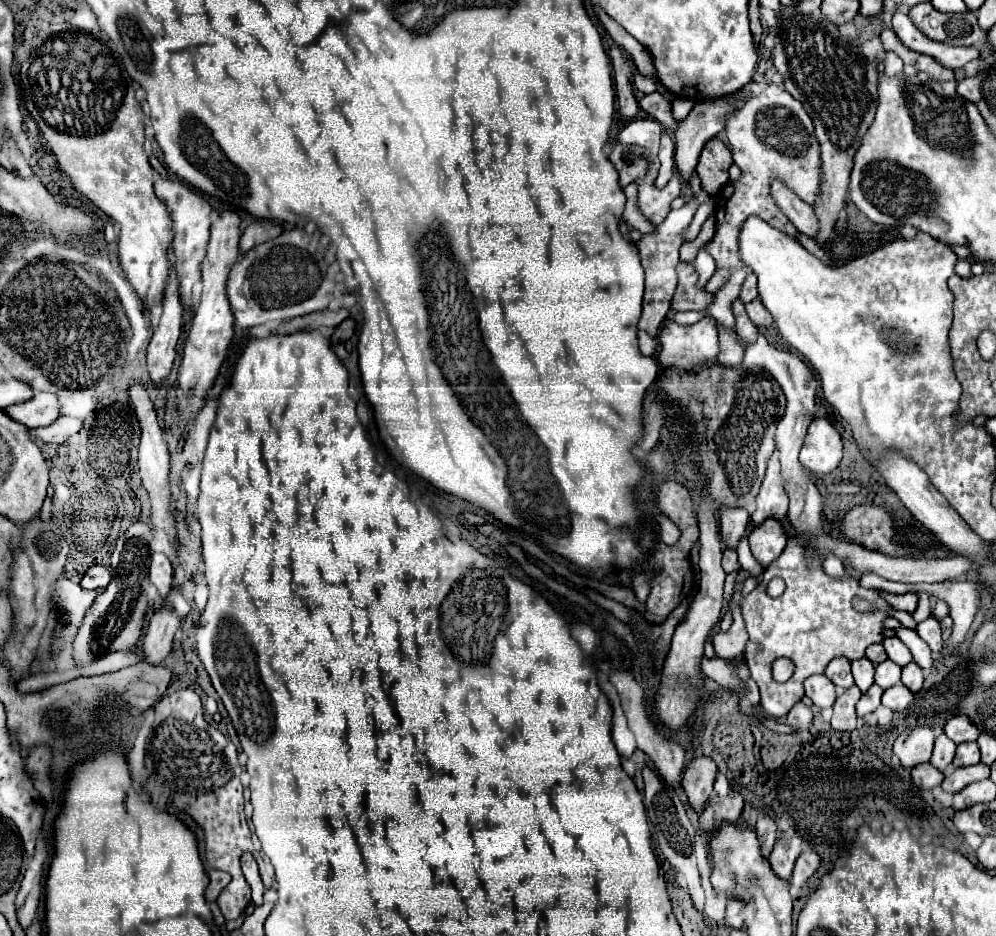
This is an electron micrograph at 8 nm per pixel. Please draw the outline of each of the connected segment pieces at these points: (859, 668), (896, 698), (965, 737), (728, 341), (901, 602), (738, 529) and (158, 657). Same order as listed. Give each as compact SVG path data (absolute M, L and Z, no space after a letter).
M866 657L852 661L852 675L854 675L854 683L858 685L858 689L862 693L866 693L866 689L874 683L874 665L872 665L872 661L868 661Z
M900 683L900 685L894 685L894 687L884 691L882 705L890 707L892 711L902 711L906 705L912 703L912 699L914 699L914 695Z
M956 715L944 725L944 733L958 745L964 741L976 741L980 731L978 727L966 717L966 715Z
M716 323L716 327L718 327L718 337L720 337L718 357L714 357L708 363L696 363L692 367L692 373L700 373L702 369L710 369L714 365L722 365L722 367L740 367L742 365L744 345L738 341L738 335L732 329L728 329L728 327L720 325L720 323Z
M880 591L880 595L888 601L888 605L892 605L894 609L902 609L902 611L908 611L908 613L914 613L916 605L918 605L918 595L914 593L906 593L906 595L894 595L894 593L886 593L886 591Z
M722 509L720 511L720 537L722 543L730 549L736 549L742 535L746 533L748 513L746 509Z
M162 605L150 619L146 637L144 637L144 657L152 665L160 665L162 659L172 649L172 639L176 629L180 627L180 615L170 605Z

